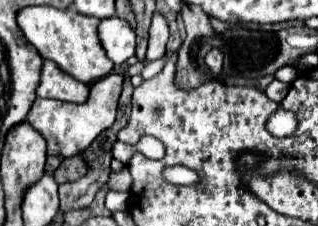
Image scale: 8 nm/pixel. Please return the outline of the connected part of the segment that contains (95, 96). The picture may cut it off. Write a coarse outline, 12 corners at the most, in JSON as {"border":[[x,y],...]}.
{"border":[[123,76],[83,104],[37,98],[27,122],[47,156],[81,154],[115,122]]}

